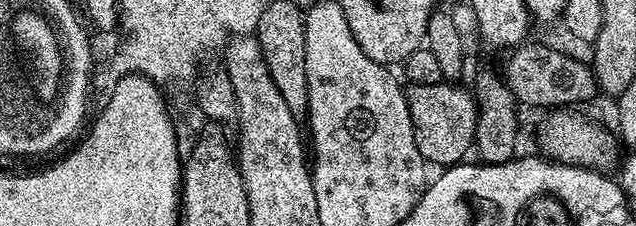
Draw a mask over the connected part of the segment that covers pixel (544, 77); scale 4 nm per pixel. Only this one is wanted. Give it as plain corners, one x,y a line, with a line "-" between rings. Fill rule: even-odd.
525,41
509,53
508,63
502,71
502,78
517,103
547,108
572,108
581,102
587,104
598,94
596,76
587,61
579,62
560,50
551,50
540,42

